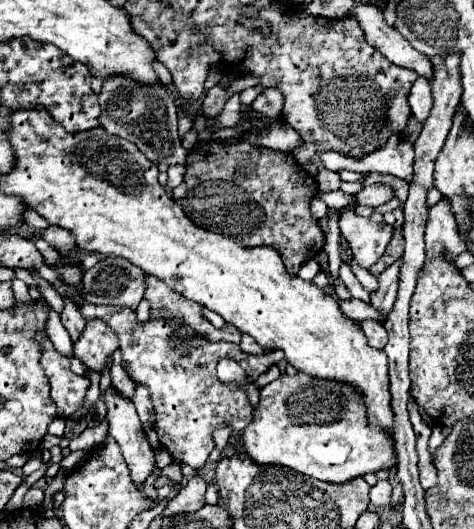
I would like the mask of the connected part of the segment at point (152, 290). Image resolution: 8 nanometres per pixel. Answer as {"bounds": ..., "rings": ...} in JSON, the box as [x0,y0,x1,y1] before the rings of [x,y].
{"bounds":[145,276,241,344],"rings":[[[147,276],[147,290],[145,298],[150,303],[151,316],[161,316],[169,318],[173,316],[175,320],[191,326],[197,334],[197,338],[207,338],[209,342],[233,342],[240,344],[241,333],[235,326],[233,330],[217,330],[205,316],[203,310],[205,306],[199,306],[197,302],[187,300],[181,294],[171,290],[155,276]]]}

